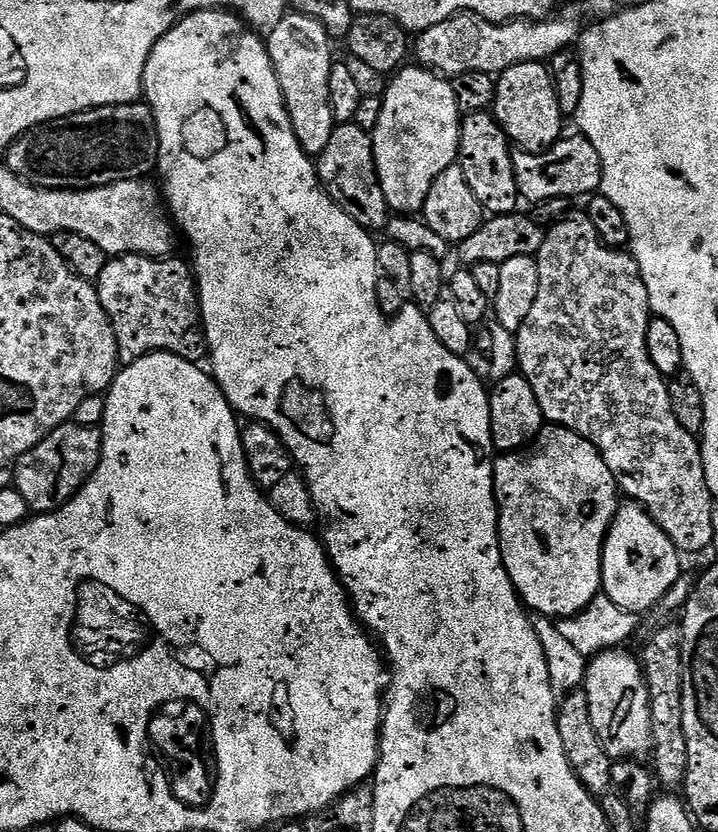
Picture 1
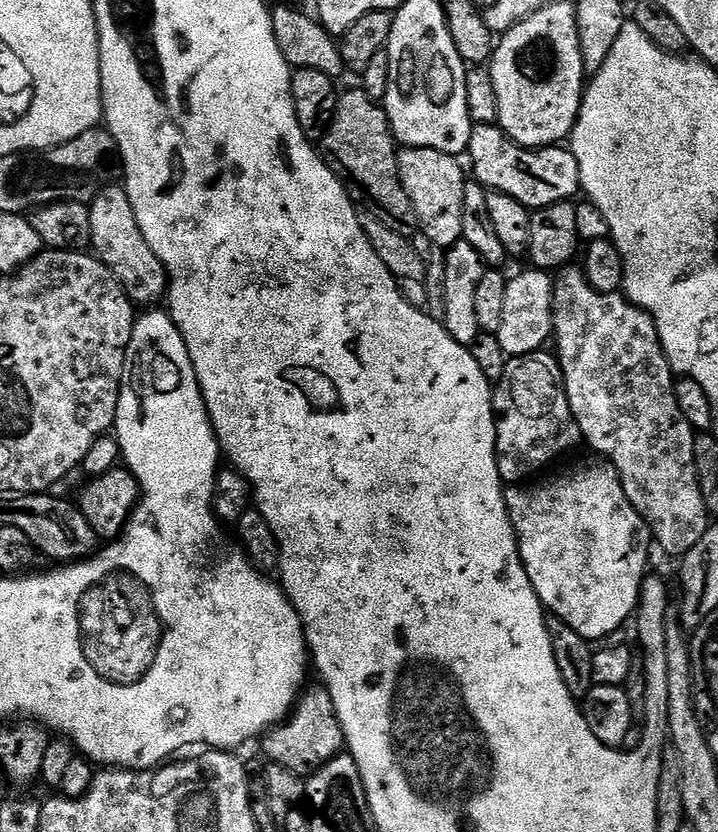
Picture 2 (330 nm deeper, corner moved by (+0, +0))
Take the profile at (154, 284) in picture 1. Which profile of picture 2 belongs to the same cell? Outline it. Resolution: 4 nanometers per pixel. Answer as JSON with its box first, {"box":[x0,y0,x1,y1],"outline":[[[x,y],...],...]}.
{"box":[90,186,168,306],"outline":[[[109,186],[103,188],[96,197],[92,199],[90,205],[90,234],[92,235],[92,248],[107,268],[118,278],[118,282],[124,288],[124,292],[132,300],[133,305],[148,304],[144,306],[156,306],[156,304],[165,299],[168,290],[168,274],[164,271],[164,264],[150,250],[150,242],[142,234],[138,226],[138,218],[134,218],[134,206],[130,206],[128,191],[123,186]]]}

